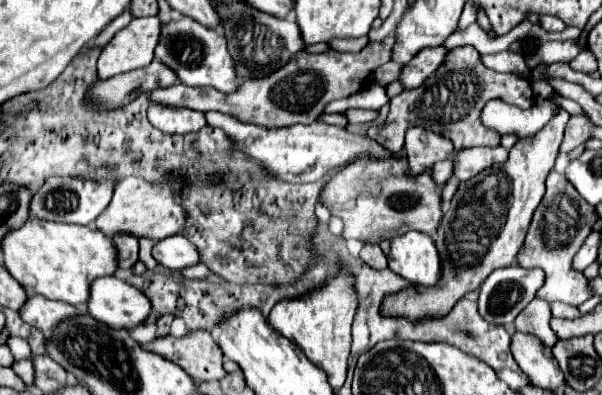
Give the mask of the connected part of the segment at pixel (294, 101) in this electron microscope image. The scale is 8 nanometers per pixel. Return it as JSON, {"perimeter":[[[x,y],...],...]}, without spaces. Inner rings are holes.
{"perimeter":[[[396,34],[386,36],[382,42],[368,42],[360,52],[334,52],[326,50],[320,54],[300,52],[284,68],[270,74],[268,78],[240,80],[240,88],[232,94],[218,92],[216,88],[190,88],[184,84],[174,84],[170,88],[158,88],[152,92],[152,100],[158,104],[182,106],[200,112],[216,110],[238,118],[240,122],[250,122],[266,128],[292,126],[292,124],[312,124],[328,102],[346,98],[364,88],[376,68],[392,60],[392,48],[396,44]]]}

